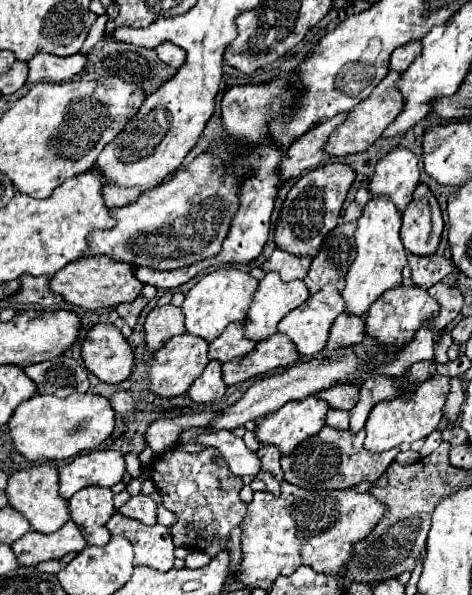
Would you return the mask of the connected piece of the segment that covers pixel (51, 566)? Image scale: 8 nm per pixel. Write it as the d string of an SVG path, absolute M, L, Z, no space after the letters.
M69 553L69 555L65 555L61 561L59 561L59 559L55 559L55 561L43 561L43 563L37 565L37 569L43 571L43 573L59 573L73 557L75 557L75 553Z

